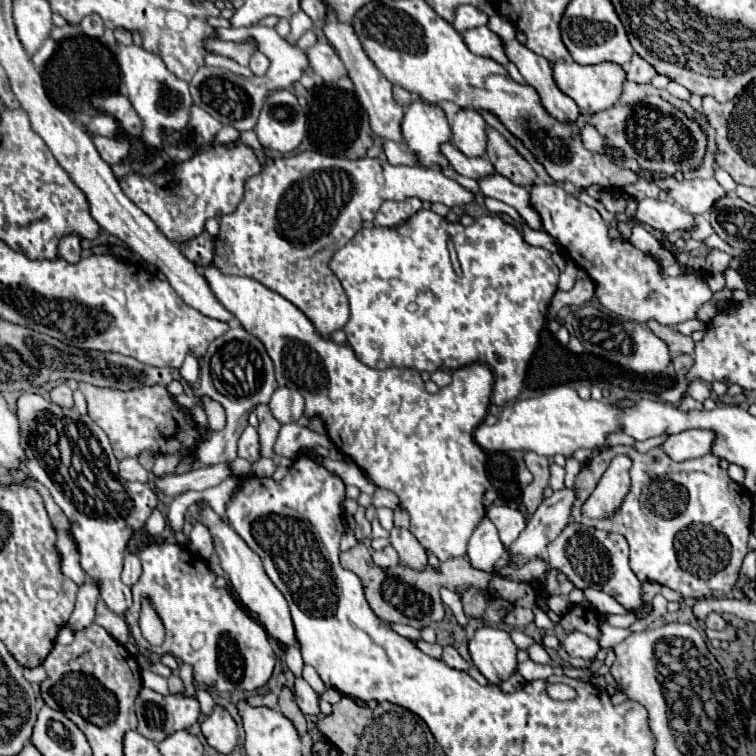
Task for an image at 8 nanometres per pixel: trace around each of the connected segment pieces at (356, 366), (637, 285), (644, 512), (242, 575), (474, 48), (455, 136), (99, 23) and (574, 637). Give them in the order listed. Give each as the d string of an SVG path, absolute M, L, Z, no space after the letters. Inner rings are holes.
M210 265L210 267L204 269L204 277L206 277L210 289L214 291L216 299L242 323L242 327L244 327L248 333L252 333L254 337L258 337L258 339L264 343L270 359L274 361L274 371L276 371L276 381L278 381L278 385L280 385L280 387L298 389L298 391L302 393L302 397L304 397L304 401L306 401L304 415L306 415L306 417L312 417L312 415L320 417L320 419L324 421L324 425L326 425L326 431L328 431L330 441L332 441L342 453L346 453L348 457L352 457L354 463L372 479L372 483L374 483L376 487L388 489L388 491L392 491L392 493L398 495L400 507L406 509L408 515L410 515L410 533L420 541L420 545L422 545L426 551L434 553L440 561L448 561L448 559L454 559L454 557L458 557L458 555L464 555L464 553L466 553L466 547L468 547L468 539L470 539L470 523L476 523L476 519L482 519L482 517L484 517L482 497L484 497L484 493L486 493L488 489L492 489L492 483L490 483L490 479L488 479L488 475L486 475L486 453L484 453L484 449L474 441L474 429L484 421L484 417L486 417L486 413L488 413L488 405L490 405L490 393L492 393L494 375L492 375L492 371L488 369L488 365L474 363L474 365L456 369L456 371L452 373L452 383L450 383L448 387L442 387L436 395L430 395L430 393L426 393L426 389L424 389L424 381L422 381L422 377L420 377L420 371L408 369L408 367L388 367L388 369L384 369L384 371L378 371L378 369L372 369L372 367L360 363L360 361L356 359L354 351L352 351L348 345L340 345L340 343L334 343L332 339L324 339L324 337L316 331L316 327L312 325L312 321L310 321L296 305L292 305L292 303L290 303L288 299L284 299L282 295L270 291L270 289L264 287L262 283L258 283L258 281L254 281L254 279L248 279L248 277L224 275L224 273L220 273L214 265Z
M534 183L528 193L530 205L542 219L542 229L552 235L566 249L568 257L594 279L596 297L608 311L638 323L656 319L662 325L674 327L680 321L694 319L698 307L712 297L712 291L706 285L706 277L700 273L684 273L678 277L662 279L660 263L654 257L642 253L628 240L610 239L608 227L600 213L576 201L560 185ZM652 291L654 297L650 297Z
M616 445L582 465L574 491L574 521L624 535L632 549L632 571L642 583L654 581L666 585L686 599L726 597L734 589L742 559L748 553L752 493L730 479L728 471L720 467L718 457L706 455L702 459L676 463L662 447L638 453L632 445ZM618 453L628 453L634 461L630 495L624 499L620 515L610 521L584 519L580 505L598 483L610 459ZM654 459L658 459L658 463L654 463Z
M204 501L202 503L204 509L202 509L202 521L210 527L210 533L212 533L212 541L214 541L214 547L216 547L216 553L220 557L220 565L224 569L224 573L228 575L234 591L238 593L242 605L254 613L254 617L260 621L260 625L266 629L266 633L270 637L274 637L276 641L284 643L284 645L298 645L298 639L296 639L296 629L294 629L294 623L292 623L292 615L290 615L290 609L288 609L288 603L284 599L284 595L276 589L276 585L270 581L270 577L264 573L264 567L260 563L260 557L244 543L244 539L240 539L240 535L226 523L220 521L220 517L208 507L208 503Z
M488 27L468 29L464 33L464 41L470 47L470 51L476 53L476 55L490 57L490 59L502 63L504 67L510 63L510 59L506 57L506 45L504 45L502 37L494 31L490 31Z
M460 109L452 123L452 145L460 149L466 157L486 155L486 133L484 119L478 111Z
M96 13L86 15L86 17L82 19L80 27L82 27L82 31L84 31L88 37L94 37L94 39L100 39L100 37L104 35L104 29L106 29L104 21L102 21L100 15L96 15Z
M572 631L566 635L562 641L562 647L570 657L580 657L580 659L594 659L600 651L600 645L596 639L590 639L588 635L580 631Z

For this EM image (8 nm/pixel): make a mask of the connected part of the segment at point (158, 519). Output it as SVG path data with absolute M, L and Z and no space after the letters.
M152 511L152 515L148 517L148 523L146 523L146 531L152 535L152 537L158 537L162 531L166 529L166 519L160 511Z

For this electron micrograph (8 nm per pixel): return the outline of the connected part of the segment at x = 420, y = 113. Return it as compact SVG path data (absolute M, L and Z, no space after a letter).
M424 101L420 103L410 103L410 107L406 109L406 115L402 119L402 135L408 143L408 147L418 155L418 161L422 167L448 167L448 161L440 155L440 143L450 141L450 127L446 123L444 113L436 107L436 105L428 105Z

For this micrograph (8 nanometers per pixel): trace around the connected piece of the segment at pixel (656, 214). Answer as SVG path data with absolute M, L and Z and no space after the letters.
M642 199L638 201L638 213L636 213L638 221L664 231L664 233L672 233L672 231L692 231L696 229L696 221L694 215L688 213L686 209L678 207L672 199Z

